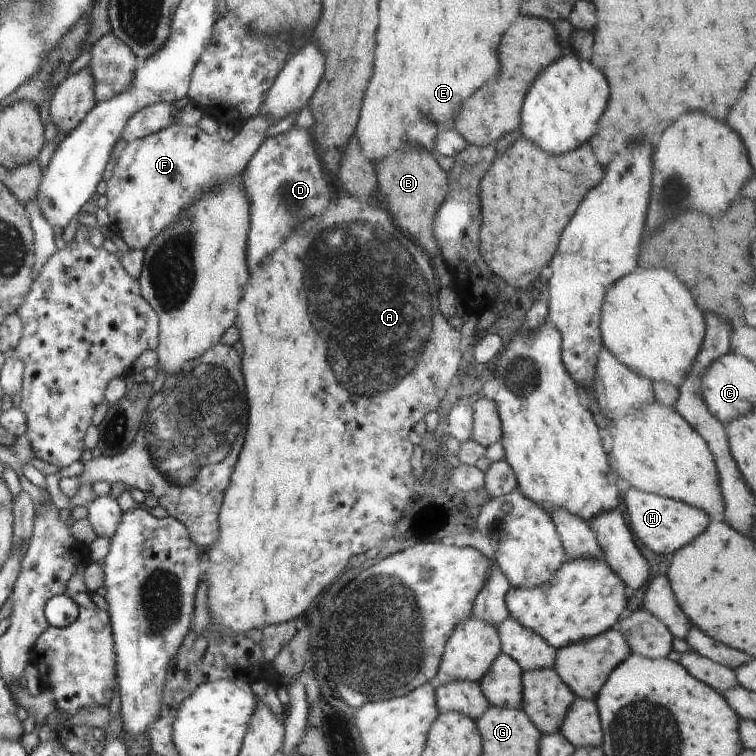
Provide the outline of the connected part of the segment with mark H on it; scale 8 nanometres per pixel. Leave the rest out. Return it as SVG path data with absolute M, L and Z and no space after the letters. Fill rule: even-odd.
M634 487L622 493L622 501L626 502L630 528L634 530L642 544L656 554L673 554L676 550L680 550L682 546L690 544L693 538L702 534L712 521L704 510L682 501L639 491Z

